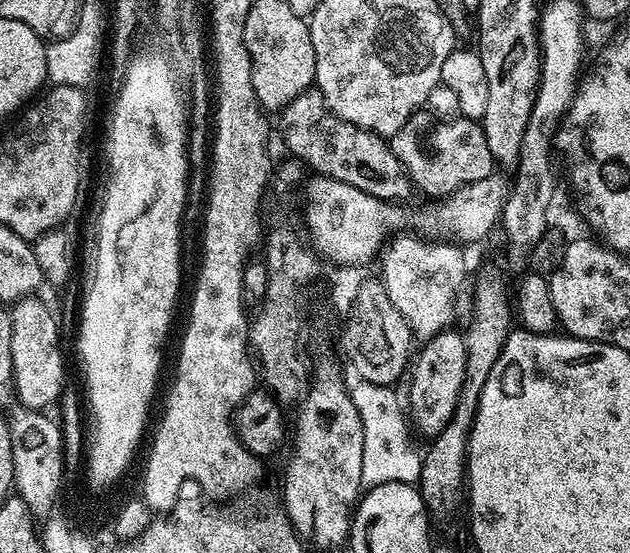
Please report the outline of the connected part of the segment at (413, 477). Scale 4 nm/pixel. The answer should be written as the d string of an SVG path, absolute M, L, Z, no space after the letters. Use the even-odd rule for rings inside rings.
M357 380L351 386L354 407L362 419L362 479L361 486L381 485L390 478L393 481L416 485L420 480L421 454L416 453L408 438L410 421L406 416L402 397L395 393L391 384L379 385L370 381Z

